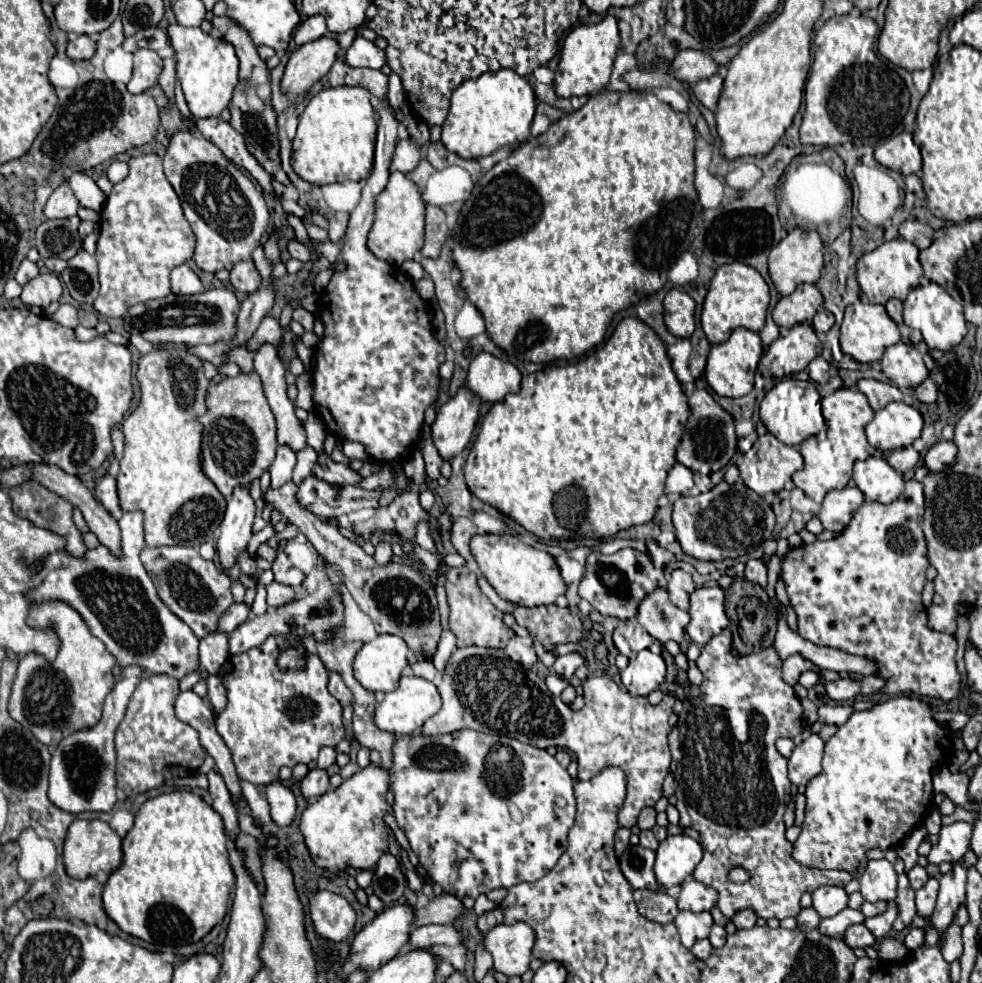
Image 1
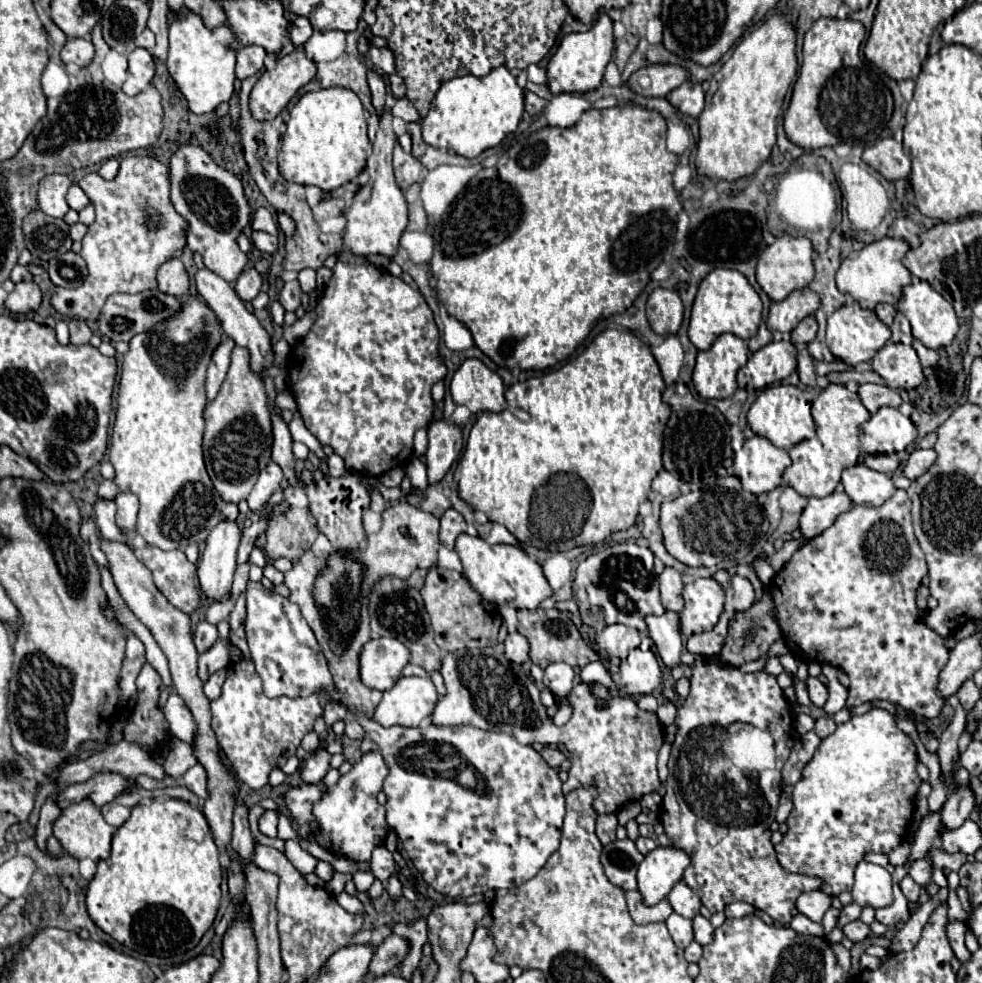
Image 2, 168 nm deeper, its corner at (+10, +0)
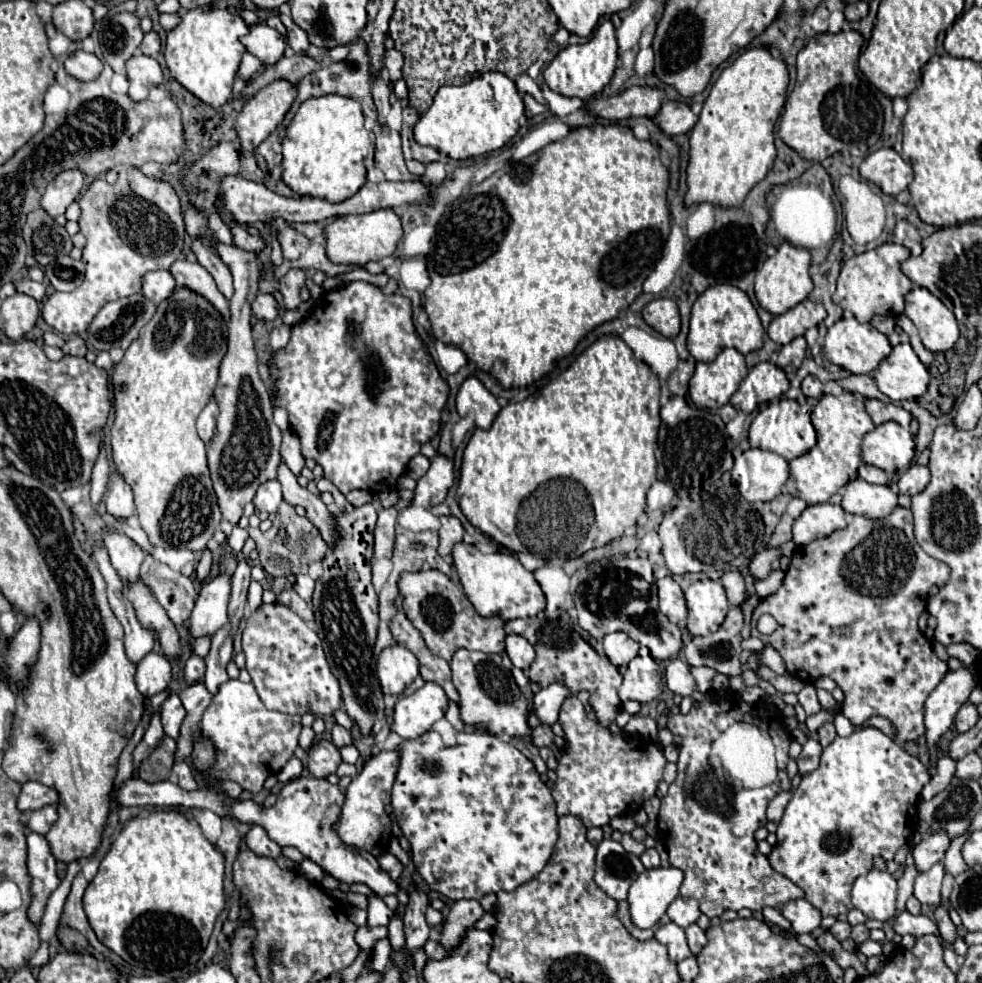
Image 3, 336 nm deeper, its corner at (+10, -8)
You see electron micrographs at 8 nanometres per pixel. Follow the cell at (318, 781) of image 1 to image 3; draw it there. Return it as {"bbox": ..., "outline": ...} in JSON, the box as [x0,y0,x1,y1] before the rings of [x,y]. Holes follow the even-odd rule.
{"bbox":[308,741,340,779],"outline":[[[318,741],[308,751],[308,771],[316,779],[324,779],[330,773],[336,773],[340,761],[340,753],[332,741]]]}

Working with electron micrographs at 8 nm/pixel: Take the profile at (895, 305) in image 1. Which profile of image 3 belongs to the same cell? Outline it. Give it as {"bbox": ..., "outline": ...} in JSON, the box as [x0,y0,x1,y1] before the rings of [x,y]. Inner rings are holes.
{"bbox":[870,315,896,335],"outline":[[[876,315],[872,321],[870,321],[878,331],[882,331],[884,335],[890,335],[896,327],[896,319],[894,317],[884,317],[884,315]]]}

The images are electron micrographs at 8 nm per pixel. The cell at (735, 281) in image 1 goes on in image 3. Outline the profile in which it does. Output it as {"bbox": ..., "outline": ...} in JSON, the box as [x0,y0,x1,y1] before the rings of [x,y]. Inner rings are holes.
{"bbox":[688,283,764,361],"outline":[[[720,283],[714,287],[708,287],[694,303],[692,307],[692,317],[690,317],[690,333],[688,333],[688,351],[694,355],[696,361],[712,361],[714,355],[718,355],[720,349],[724,347],[734,347],[742,355],[756,351],[762,347],[762,333],[764,327],[760,323],[760,317],[750,301],[750,297],[730,285],[730,283]]]}

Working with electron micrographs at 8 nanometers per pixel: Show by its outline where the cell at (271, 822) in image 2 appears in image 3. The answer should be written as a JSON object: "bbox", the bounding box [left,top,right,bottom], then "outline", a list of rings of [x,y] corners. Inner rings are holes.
{"bbox":[246,825,282,859],"outline":[[[254,825],[254,827],[250,829],[250,833],[246,835],[246,843],[248,843],[248,847],[250,847],[254,853],[266,855],[266,857],[272,857],[272,859],[276,859],[276,857],[282,853],[282,847],[280,847],[276,841],[272,841],[272,839],[268,837],[266,829],[260,827],[260,825]]]}

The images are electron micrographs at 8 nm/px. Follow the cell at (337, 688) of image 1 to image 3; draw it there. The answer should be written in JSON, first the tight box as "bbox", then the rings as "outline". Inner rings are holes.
{"bbox":[332,723,352,747],"outline":[[[334,723],[334,727],[332,727],[332,741],[334,741],[334,745],[336,745],[336,747],[350,745],[350,743],[352,743],[352,739],[350,739],[350,731],[348,731],[348,729],[344,729],[342,725]]]}

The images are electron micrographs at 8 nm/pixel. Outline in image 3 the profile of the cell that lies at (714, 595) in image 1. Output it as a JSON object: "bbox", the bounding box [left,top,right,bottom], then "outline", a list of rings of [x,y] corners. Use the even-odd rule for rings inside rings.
{"bbox":[686,581,730,635],"outline":[[[696,581],[686,589],[688,619],[686,627],[690,635],[710,635],[722,625],[730,605],[726,601],[724,587],[720,581]]]}

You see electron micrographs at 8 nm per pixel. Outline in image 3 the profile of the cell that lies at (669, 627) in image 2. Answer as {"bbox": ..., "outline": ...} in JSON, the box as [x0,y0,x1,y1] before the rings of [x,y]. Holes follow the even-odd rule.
{"bbox":[666,657,696,697],"outline":[[[672,657],[670,661],[666,661],[666,685],[672,693],[678,693],[682,697],[696,691],[690,665],[678,657]]]}

